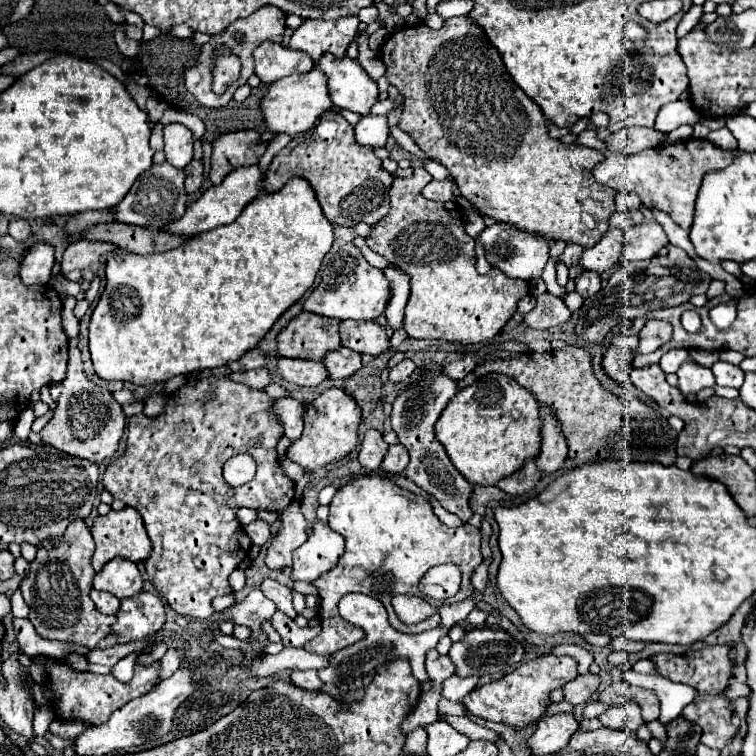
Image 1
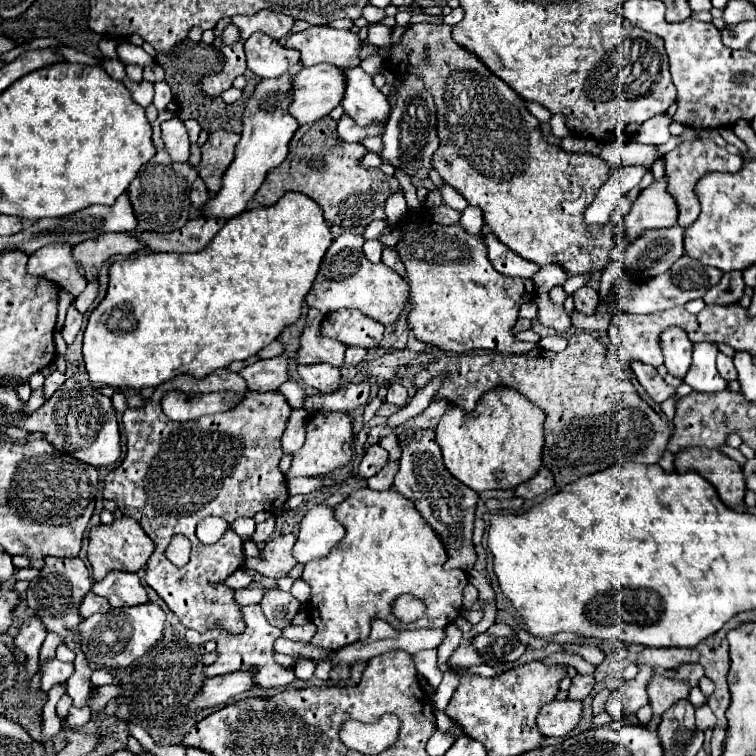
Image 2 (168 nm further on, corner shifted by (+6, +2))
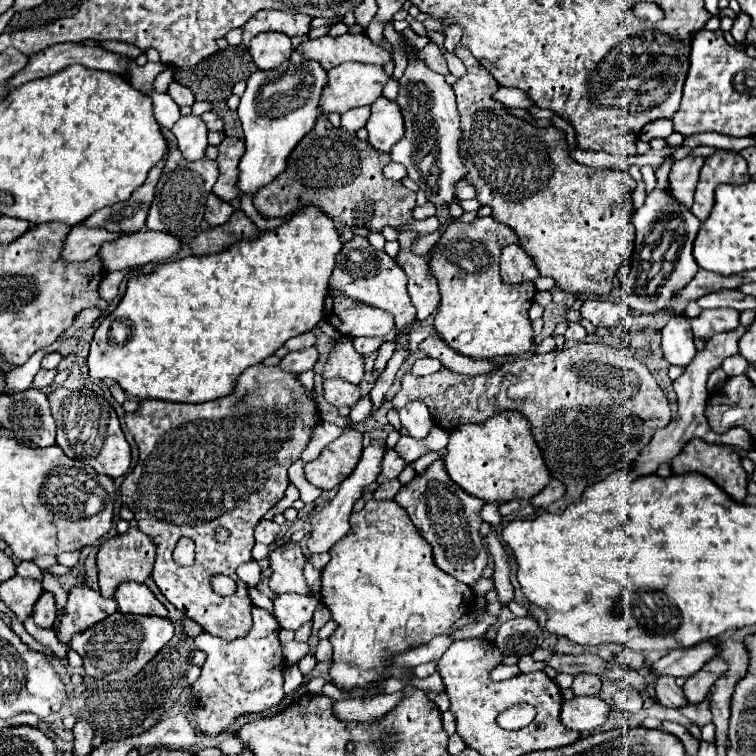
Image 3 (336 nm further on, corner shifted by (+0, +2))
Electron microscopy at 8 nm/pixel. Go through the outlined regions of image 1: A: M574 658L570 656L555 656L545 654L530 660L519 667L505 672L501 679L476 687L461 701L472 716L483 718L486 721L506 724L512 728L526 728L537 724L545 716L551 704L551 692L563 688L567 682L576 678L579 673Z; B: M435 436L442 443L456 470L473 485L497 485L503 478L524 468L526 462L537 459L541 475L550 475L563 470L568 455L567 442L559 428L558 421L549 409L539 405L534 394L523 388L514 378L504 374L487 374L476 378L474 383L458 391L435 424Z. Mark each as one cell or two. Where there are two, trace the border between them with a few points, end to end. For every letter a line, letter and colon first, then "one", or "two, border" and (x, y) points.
A: one
B: two, border (542, 406), (539, 409), (541, 444), (537, 459)

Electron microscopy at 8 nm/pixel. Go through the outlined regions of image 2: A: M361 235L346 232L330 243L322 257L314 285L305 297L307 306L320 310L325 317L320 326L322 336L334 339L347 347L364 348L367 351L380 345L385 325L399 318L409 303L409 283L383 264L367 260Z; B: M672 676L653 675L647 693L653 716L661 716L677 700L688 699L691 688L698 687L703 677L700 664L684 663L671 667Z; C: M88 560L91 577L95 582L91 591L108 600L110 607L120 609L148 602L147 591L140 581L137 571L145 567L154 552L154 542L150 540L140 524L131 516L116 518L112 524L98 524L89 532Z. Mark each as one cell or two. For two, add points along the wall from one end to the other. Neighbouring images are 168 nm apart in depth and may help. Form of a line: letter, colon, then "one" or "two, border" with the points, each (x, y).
A: two, border (325, 315), (335, 309), (357, 309), (384, 325)
B: one
C: two, border (136, 572), (119, 569), (111, 570), (102, 579), (95, 581)

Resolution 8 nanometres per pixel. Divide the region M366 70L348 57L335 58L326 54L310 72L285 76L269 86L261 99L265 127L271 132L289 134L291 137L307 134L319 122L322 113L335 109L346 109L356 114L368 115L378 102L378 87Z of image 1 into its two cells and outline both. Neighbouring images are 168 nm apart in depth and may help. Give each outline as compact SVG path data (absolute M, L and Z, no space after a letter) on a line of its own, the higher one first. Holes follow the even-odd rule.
M326 54L315 63L326 74L330 99L335 109L346 109L356 114L368 115L378 102L378 87L366 70L348 57L335 58Z
M317 67L310 72L285 76L269 86L261 99L261 109L265 127L271 132L289 134L291 137L307 134L319 122L322 113L334 107L328 90L326 74Z

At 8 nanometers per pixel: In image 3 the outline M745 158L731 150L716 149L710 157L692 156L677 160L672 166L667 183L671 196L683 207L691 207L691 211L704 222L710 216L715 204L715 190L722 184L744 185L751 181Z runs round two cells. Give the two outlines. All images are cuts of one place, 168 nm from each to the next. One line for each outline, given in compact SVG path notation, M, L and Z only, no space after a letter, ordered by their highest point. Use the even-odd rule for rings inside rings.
M716 149L699 174L691 211L704 222L715 204L715 190L722 184L744 185L751 181L745 158L731 150Z
M706 156L684 157L672 166L667 183L671 196L678 200L683 207L693 204L695 189L698 185L699 174L705 163Z

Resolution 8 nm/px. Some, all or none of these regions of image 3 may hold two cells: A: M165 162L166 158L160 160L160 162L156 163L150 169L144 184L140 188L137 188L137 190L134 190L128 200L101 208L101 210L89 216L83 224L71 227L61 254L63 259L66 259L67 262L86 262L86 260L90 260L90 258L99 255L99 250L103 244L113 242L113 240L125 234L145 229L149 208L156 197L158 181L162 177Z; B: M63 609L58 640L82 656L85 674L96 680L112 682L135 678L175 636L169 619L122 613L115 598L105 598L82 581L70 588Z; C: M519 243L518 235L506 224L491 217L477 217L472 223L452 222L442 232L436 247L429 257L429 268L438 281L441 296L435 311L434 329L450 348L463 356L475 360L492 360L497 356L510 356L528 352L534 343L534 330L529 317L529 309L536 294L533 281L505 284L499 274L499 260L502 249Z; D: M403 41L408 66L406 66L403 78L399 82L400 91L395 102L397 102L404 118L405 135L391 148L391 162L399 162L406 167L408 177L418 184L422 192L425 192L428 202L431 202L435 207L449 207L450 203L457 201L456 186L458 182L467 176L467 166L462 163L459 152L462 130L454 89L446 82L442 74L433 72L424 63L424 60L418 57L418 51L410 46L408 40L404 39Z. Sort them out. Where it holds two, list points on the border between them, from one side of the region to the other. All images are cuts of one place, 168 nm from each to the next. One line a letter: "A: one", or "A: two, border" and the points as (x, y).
A: two, border (82, 224), (104, 227), (109, 231), (123, 230), (126, 233)
B: two, border (117, 611), (110, 613), (91, 627), (79, 631), (69, 641), (68, 646)
C: one
D: one

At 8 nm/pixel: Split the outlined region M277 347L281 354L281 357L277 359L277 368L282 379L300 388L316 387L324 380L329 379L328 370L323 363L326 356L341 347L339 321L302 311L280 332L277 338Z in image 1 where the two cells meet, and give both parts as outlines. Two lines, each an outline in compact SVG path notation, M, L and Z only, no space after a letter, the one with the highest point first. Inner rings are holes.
M302 311L280 332L277 338L277 347L283 358L325 361L328 353L334 353L334 350L341 347L339 321L327 316Z
M280 357L277 362L282 379L300 388L316 387L324 380L329 379L328 370L323 361Z

